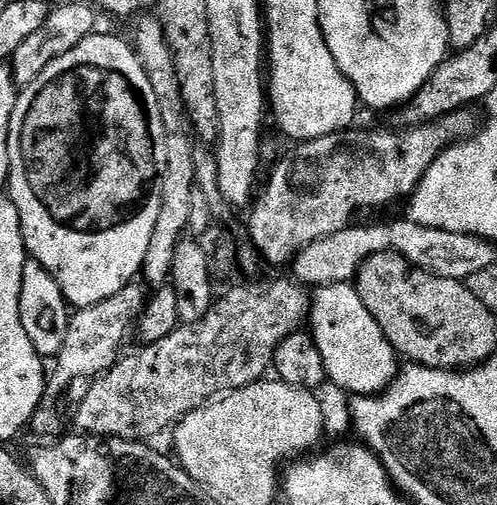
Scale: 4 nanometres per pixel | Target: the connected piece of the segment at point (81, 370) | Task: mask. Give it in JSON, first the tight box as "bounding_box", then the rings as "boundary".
{"bounding_box":[29,283,149,439],"boundary":[[[132,283],[121,287],[121,291],[117,291],[117,295],[109,295],[109,299],[101,299],[101,303],[93,303],[84,309],[76,308],[71,313],[69,319],[69,331],[65,335],[65,343],[61,347],[59,354],[53,358],[55,370],[50,370],[47,378],[47,392],[43,395],[43,402],[37,407],[37,411],[31,416],[29,426],[30,432],[44,433],[44,438],[55,439],[64,432],[63,429],[63,413],[59,410],[59,400],[63,397],[63,392],[70,387],[74,381],[86,382],[88,379],[100,377],[103,373],[108,373],[116,361],[121,356],[119,348],[123,345],[123,340],[127,337],[127,332],[132,332],[133,326],[139,320],[139,314],[142,313],[144,307],[147,306],[149,300],[149,289],[146,284]]]}

